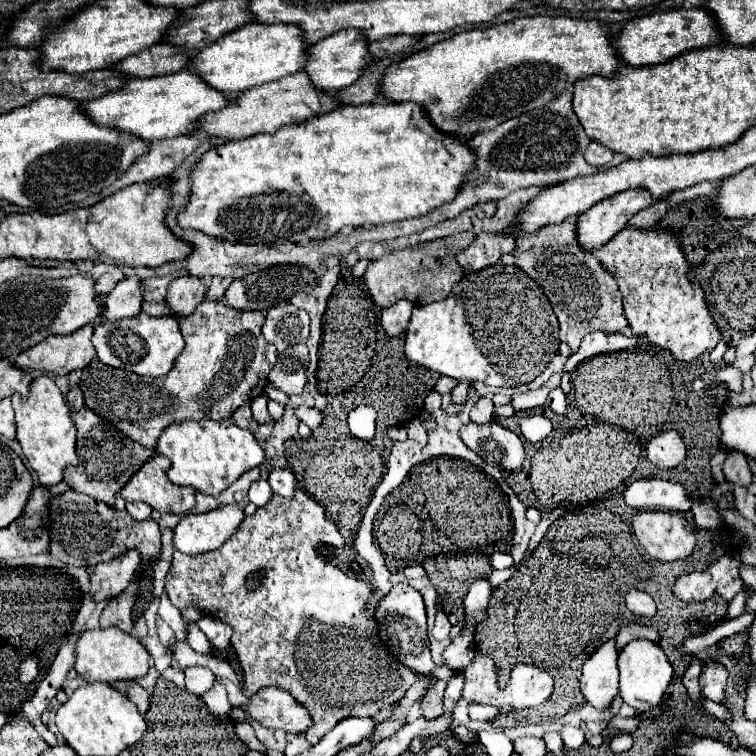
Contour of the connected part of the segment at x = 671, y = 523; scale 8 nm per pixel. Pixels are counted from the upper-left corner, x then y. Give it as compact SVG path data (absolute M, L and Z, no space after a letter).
M636 512L632 528L640 546L660 562L684 559L696 545L694 528L678 514Z

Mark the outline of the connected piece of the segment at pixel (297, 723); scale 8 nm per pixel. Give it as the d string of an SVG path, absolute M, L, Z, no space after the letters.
M274 686L262 688L258 694L254 694L252 698L248 698L248 706L244 710L246 710L248 716L252 716L256 722L260 722L266 728L282 728L286 732L298 732L298 734L302 734L312 724L308 710L302 708L302 704L298 704L286 690L274 688Z

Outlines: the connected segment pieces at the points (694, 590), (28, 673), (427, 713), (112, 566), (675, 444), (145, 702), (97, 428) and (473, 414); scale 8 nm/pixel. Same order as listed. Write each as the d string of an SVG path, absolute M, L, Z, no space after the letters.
M726 554L718 558L714 564L710 564L704 572L692 572L680 576L674 582L672 592L682 602L704 602L714 594L732 600L744 588L744 582L738 574L740 564L742 562L738 554Z
M24 658L24 662L20 664L20 680L30 682L36 676L38 676L38 660L36 658Z
M438 680L422 698L420 704L420 714L424 718L438 718L444 712L444 704L442 704L442 696L444 696L444 688L446 688L446 680Z
M126 552L116 560L110 560L106 564L96 564L90 568L90 594L92 600L104 602L112 596L118 596L134 576L138 568L140 556L138 552Z
M670 430L670 432L662 432L662 434L654 436L648 442L646 452L648 452L648 460L654 466L674 468L674 466L678 466L684 460L686 446L684 446L680 434L674 432L674 430Z
M120 680L120 682L114 682L112 686L116 690L120 690L120 692L124 692L138 706L140 714L144 714L148 710L148 706L150 706L150 694L136 680L132 680L132 682L130 680Z
M82 408L80 412L72 412L72 420L76 424L76 452L78 452L78 466L64 470L64 482L80 492L88 494L100 502L114 504L116 492L130 480L130 476L156 452L148 450L132 440L128 440L124 434L120 434L114 426L106 424L100 416L90 412L90 408Z
M480 398L470 410L470 422L478 424L478 426L490 424L492 418L494 418L494 404L488 398Z

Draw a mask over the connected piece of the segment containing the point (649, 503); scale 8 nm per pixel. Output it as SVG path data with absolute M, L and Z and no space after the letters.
M634 480L624 490L624 502L630 508L648 508L648 510L676 510L676 512L688 512L692 502L686 496L684 488L676 482L666 480Z

